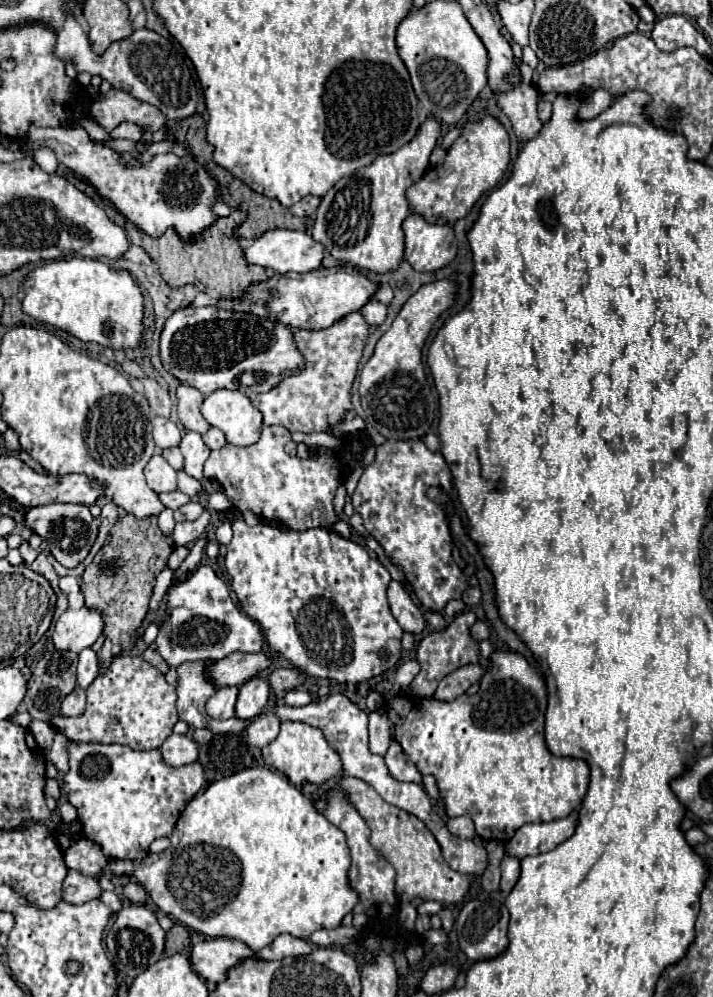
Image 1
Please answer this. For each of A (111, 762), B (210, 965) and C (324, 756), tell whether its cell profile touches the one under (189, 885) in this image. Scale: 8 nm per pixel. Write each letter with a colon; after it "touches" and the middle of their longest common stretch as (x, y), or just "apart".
A: touches (180, 815)
B: touches (237, 939)
C: touches (284, 774)

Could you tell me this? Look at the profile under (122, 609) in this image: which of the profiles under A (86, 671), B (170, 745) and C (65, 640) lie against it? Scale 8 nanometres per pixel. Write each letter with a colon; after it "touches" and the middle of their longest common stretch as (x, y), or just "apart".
A: touches (99, 661)
B: apart
C: touches (100, 616)

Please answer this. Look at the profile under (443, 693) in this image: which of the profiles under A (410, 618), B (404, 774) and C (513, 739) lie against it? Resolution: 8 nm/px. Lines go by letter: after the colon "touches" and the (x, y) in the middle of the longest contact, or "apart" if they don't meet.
A: apart
B: apart
C: touches (445, 700)

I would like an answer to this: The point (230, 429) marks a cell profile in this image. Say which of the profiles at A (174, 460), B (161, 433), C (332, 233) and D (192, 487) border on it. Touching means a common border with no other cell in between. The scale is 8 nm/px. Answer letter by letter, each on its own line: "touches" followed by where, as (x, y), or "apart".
A: apart
B: apart
C: apart
D: apart

